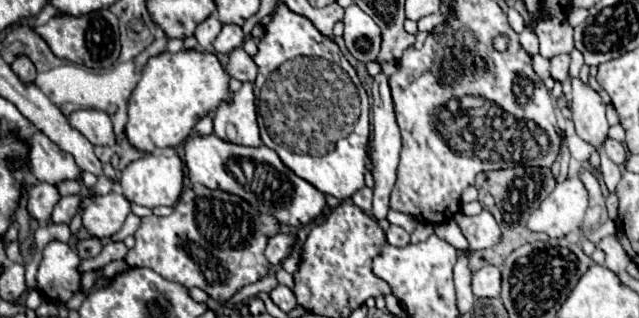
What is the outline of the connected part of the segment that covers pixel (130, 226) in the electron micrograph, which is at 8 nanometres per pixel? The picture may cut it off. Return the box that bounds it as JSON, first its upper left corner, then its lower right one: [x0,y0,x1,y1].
[113,214,141,242]

